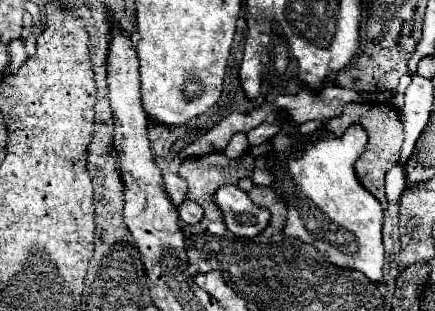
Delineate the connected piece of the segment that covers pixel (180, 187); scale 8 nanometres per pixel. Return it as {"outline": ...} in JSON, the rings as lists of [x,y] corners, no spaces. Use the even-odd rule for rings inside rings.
{"outline":[[[164,172],[164,190],[168,194],[168,198],[172,200],[174,206],[180,206],[186,198],[186,190],[188,190],[188,184],[185,180],[182,180],[178,174],[172,174],[172,172]]]}

